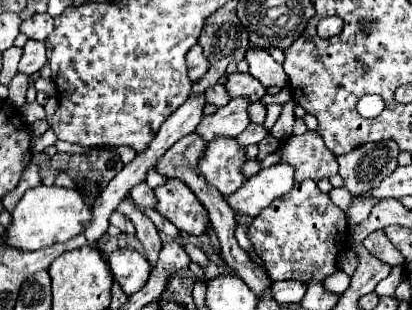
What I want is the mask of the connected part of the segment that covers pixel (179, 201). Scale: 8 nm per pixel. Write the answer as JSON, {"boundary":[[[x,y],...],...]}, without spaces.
{"boundary":[[[168,179],[164,187],[154,189],[158,197],[158,213],[172,221],[180,231],[190,235],[204,235],[210,223],[206,207],[180,179]]]}

